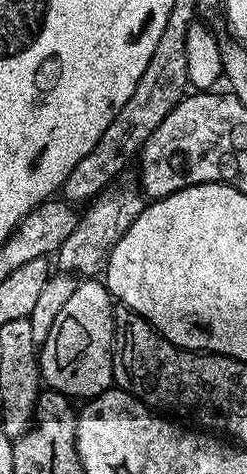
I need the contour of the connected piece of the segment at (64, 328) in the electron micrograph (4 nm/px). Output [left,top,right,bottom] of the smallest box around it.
[40,281,115,397]

